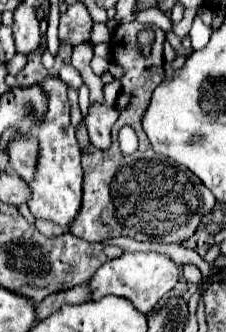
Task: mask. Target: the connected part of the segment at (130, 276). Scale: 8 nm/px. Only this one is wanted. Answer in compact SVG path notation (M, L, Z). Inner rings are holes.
M125 252L121 258L109 260L95 272L91 278L91 290L93 300L99 300L107 294L129 298L135 308L143 314L147 314L175 284L179 282L179 266L167 256L157 252Z

